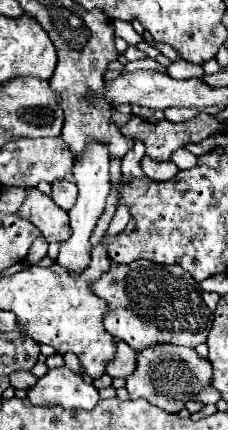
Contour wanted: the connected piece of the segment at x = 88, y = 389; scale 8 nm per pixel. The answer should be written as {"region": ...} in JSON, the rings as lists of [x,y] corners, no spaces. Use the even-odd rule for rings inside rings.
{"region":[[[55,367],[43,375],[33,389],[27,391],[33,403],[59,403],[65,409],[93,409],[99,393],[93,383],[85,383],[81,375],[71,369]]]}

